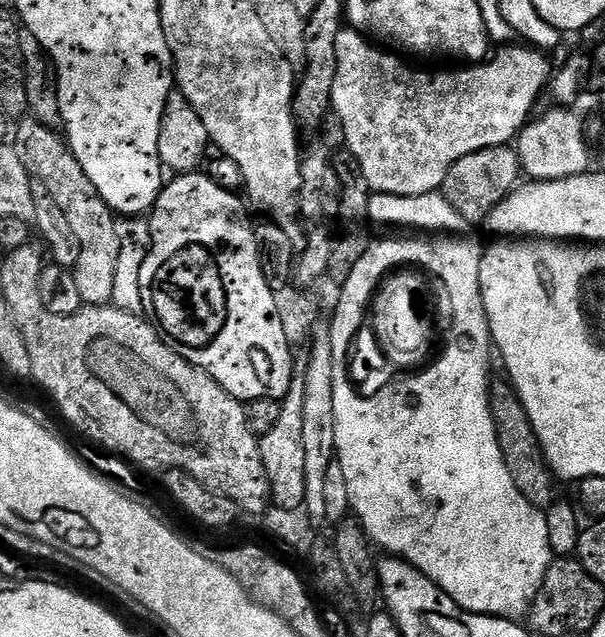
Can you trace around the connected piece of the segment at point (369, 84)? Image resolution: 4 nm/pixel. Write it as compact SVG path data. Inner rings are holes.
M343 28L337 36L337 74L336 80L333 82L333 90L331 96L331 107L333 114L339 117L339 122L343 125L343 138L346 149L351 151L353 156L357 156L357 160L361 164L361 172L365 172L365 180L371 185L372 191L384 196L401 196L408 198L409 196L421 196L422 194L434 194L440 189L445 180L445 176L449 172L449 168L453 168L453 164L457 164L457 160L461 160L461 156L469 156L478 150L485 148L493 148L494 146L506 146L518 135L519 131L527 125L532 117L531 109L535 106L535 101L539 98L539 93L548 89L549 83L553 77L553 66L547 63L547 58L542 54L542 49L532 48L527 44L518 44L519 46L507 46L504 50L496 49L491 57L478 64L467 64L462 68L464 70L414 70L411 66L406 66L402 62L400 55L395 52L388 52L386 49L380 48L374 41L368 40L357 30Z

